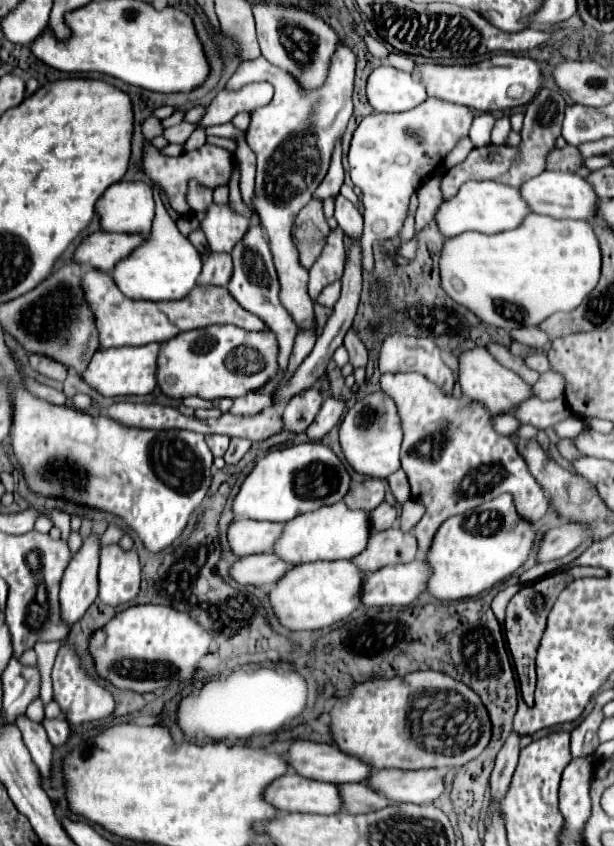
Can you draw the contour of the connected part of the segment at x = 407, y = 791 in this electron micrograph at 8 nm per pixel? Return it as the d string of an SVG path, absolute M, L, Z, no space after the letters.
M380 769L372 773L372 787L380 787L392 803L432 803L446 789L446 777L440 769Z

